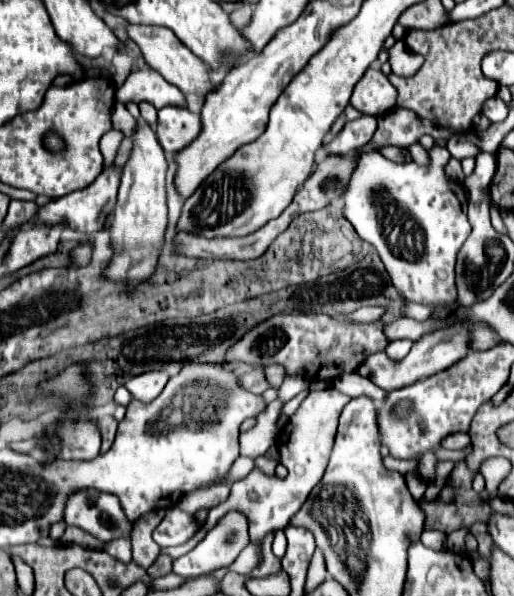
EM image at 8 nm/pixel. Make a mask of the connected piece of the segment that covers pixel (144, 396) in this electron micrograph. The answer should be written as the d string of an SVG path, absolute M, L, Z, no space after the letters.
M149 371L129 379L125 387L131 391L135 399L139 399L141 403L149 403L163 391L167 381L169 381L169 375L165 371Z

